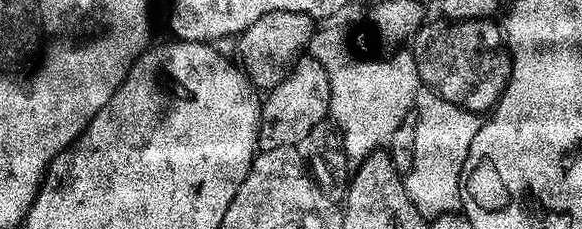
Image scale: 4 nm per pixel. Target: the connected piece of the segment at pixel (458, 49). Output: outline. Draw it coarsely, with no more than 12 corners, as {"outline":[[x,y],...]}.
{"outline":[[427,21],[419,83],[465,110],[499,105],[510,56],[497,21]]}

